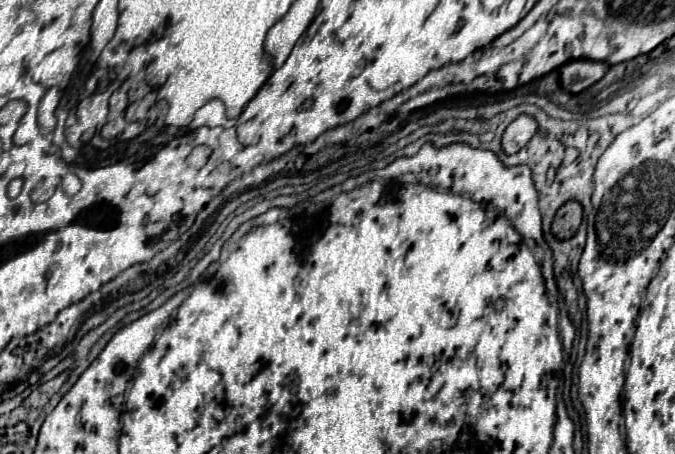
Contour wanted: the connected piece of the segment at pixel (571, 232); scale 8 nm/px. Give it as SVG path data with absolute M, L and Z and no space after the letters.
M567 202L559 208L559 212L555 214L551 232L559 238L559 240L567 240L573 238L581 226L583 220L583 208L579 202Z

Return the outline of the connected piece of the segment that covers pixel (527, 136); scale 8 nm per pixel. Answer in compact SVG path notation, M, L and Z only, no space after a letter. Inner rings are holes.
M521 114L517 120L513 120L507 130L503 132L503 140L501 140L501 146L503 146L503 152L505 154L515 154L519 152L531 138L533 134L537 132L537 122L535 118L527 116L527 114Z

